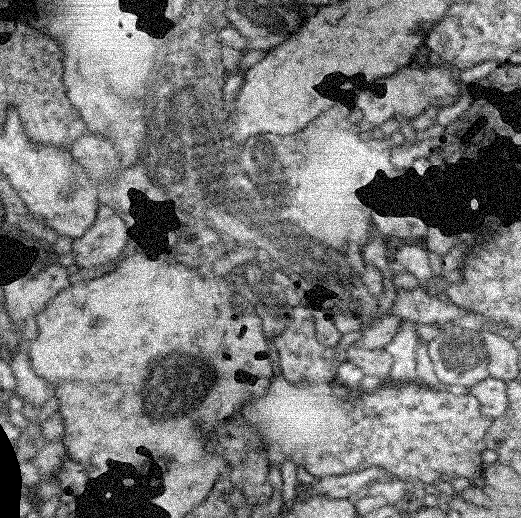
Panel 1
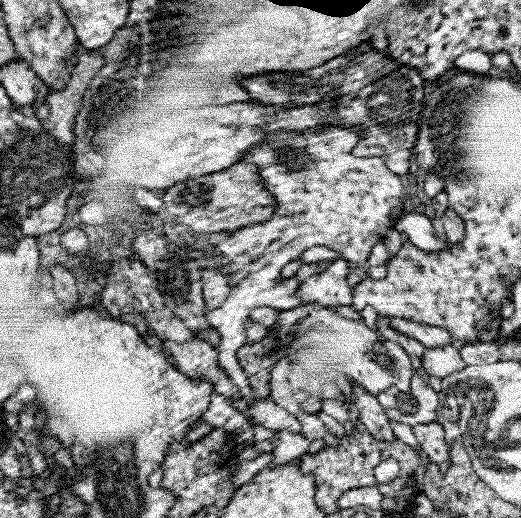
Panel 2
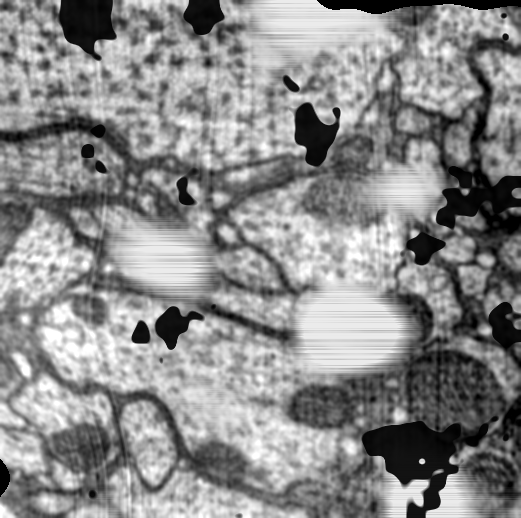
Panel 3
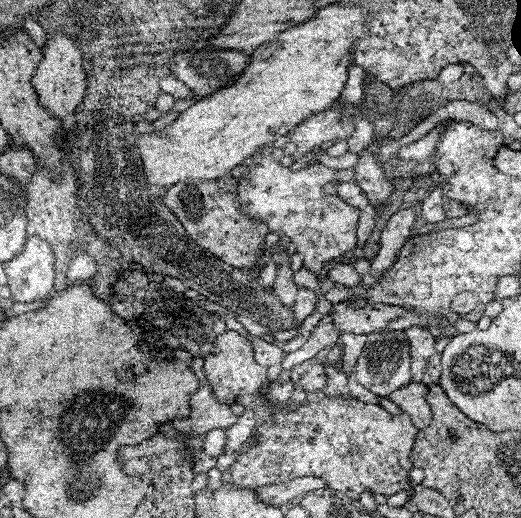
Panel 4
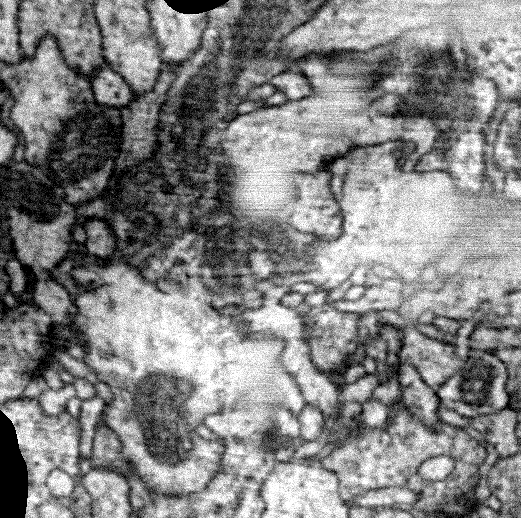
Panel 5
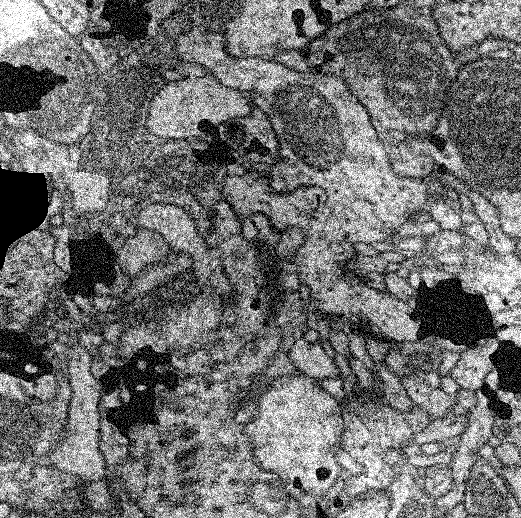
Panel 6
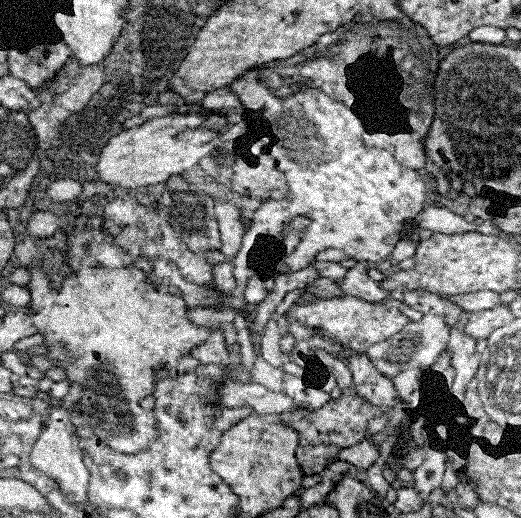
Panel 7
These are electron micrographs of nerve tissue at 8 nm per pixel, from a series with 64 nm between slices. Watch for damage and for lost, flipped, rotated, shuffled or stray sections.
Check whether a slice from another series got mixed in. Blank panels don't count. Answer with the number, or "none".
3

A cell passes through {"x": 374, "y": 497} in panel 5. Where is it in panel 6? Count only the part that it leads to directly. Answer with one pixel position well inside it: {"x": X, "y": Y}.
{"x": 443, "y": 428}

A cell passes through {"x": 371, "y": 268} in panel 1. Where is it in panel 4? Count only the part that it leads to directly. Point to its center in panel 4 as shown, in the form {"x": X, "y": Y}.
{"x": 307, "y": 300}

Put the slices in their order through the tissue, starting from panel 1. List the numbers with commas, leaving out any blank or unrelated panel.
1, 4, 5, 2, 7, 6

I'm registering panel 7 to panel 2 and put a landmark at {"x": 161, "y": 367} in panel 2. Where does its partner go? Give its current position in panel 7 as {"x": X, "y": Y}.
{"x": 169, "y": 303}

